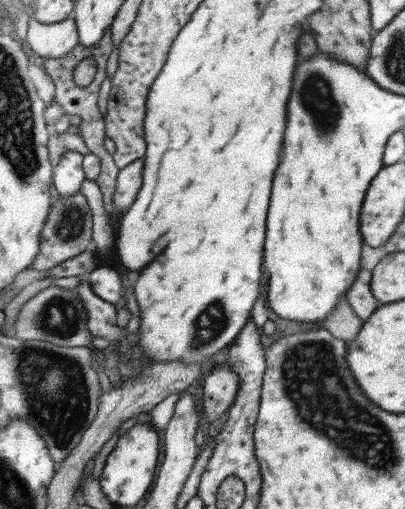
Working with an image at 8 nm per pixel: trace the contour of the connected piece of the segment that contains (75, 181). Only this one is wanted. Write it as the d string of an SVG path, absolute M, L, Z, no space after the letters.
M67 150L61 161L54 167L53 182L58 193L74 196L81 192L87 178L83 162L85 155L75 150Z

